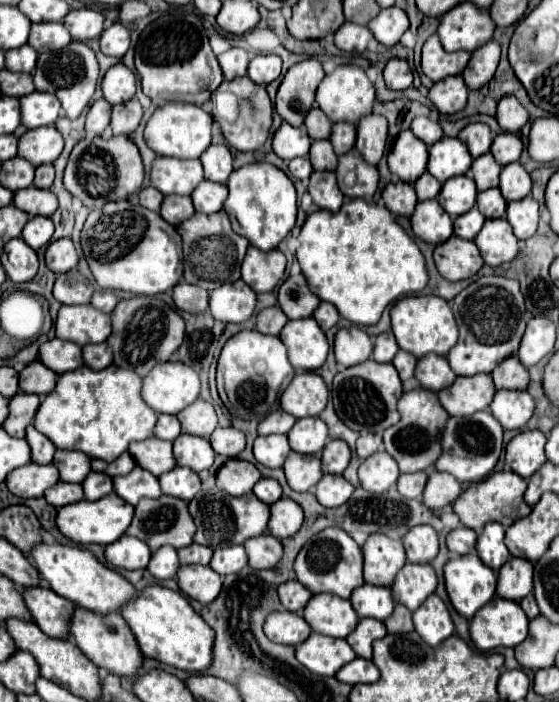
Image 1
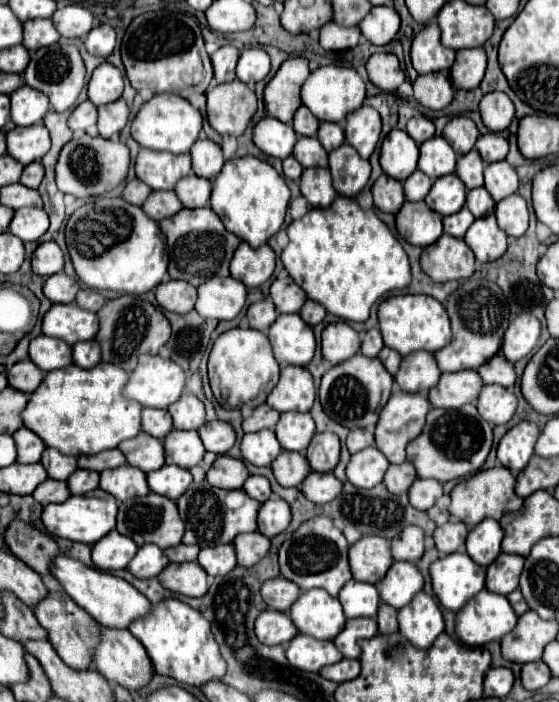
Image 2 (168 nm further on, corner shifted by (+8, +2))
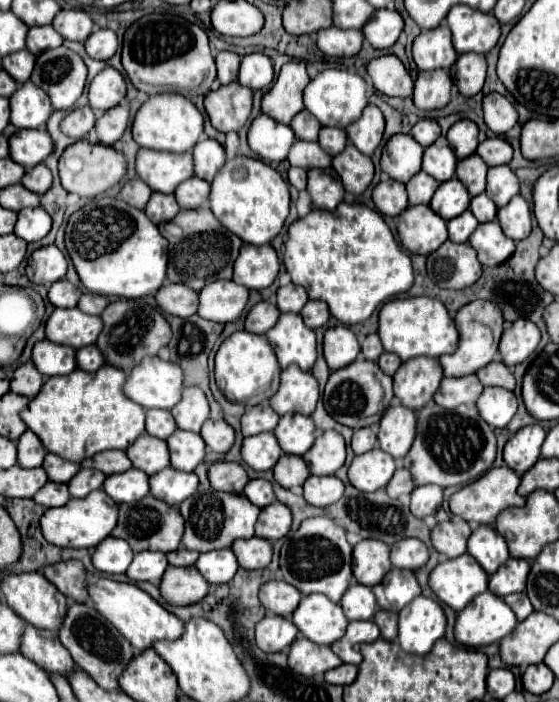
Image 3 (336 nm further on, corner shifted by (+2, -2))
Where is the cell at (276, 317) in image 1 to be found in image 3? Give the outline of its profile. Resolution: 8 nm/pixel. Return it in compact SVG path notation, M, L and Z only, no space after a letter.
M260 301L246 315L246 331L264 335L268 329L272 329L276 325L278 317L280 317L280 311L276 305L272 305L268 301Z

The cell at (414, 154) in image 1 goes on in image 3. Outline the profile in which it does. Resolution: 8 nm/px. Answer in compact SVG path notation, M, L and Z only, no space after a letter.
M392 135L382 149L382 171L400 183L408 183L422 165L422 147L412 135Z

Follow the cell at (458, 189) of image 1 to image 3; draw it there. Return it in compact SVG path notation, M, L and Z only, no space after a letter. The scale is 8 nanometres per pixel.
M452 177L450 181L440 183L440 187L436 189L430 207L444 219L450 221L456 215L462 215L470 205L470 193L466 191L466 187Z

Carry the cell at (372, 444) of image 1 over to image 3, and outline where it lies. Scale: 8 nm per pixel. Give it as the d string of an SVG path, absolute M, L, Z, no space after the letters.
M364 427L364 429L356 429L354 431L354 437L352 437L352 449L356 455L360 453L366 453L370 449L378 447L378 439L376 439L376 433L370 429L370 427Z

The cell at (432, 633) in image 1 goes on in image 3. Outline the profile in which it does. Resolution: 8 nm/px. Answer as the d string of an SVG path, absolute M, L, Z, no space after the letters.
M416 597L398 613L398 643L406 653L426 655L444 637L446 615L434 599Z

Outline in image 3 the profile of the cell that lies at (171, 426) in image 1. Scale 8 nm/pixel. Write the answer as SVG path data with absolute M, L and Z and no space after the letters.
M148 409L146 411L146 433L158 439L168 439L176 431L176 423L170 411Z

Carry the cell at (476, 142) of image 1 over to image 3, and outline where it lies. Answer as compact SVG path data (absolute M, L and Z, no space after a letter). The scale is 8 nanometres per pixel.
M462 119L450 127L446 139L458 159L470 157L478 147L478 127L474 121Z

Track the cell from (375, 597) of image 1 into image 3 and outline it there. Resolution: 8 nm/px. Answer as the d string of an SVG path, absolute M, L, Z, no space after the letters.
M352 583L348 587L340 605L342 605L348 621L372 619L376 613L376 599L374 599L372 589L366 585L360 585L360 583Z

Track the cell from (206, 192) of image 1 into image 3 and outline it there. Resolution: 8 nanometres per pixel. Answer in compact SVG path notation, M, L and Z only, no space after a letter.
M190 177L188 181L182 181L174 197L182 209L198 209L198 207L208 207L208 193L210 193L210 183L198 177Z

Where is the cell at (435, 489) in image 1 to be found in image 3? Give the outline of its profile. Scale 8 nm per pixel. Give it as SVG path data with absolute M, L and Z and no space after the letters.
M422 485L412 491L412 501L410 501L410 511L414 517L428 517L434 515L442 507L442 487L438 485Z

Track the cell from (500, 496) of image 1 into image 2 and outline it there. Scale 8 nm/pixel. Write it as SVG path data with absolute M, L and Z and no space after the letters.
M492 467L492 469L486 469L486 471L480 471L476 475L472 475L470 479L458 483L450 497L452 497L452 503L448 507L450 515L456 517L458 521L466 523L468 529L476 527L480 521L484 521L486 517L492 517L496 521L502 519L504 513L510 513L510 511L518 511L522 509L522 503L524 499L520 499L516 493L514 493L514 487L516 487L516 477L506 469L506 467Z

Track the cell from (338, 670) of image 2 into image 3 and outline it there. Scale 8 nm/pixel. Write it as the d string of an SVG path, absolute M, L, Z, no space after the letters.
M340 665L336 669L330 669L324 673L324 679L332 685L348 685L356 679L358 667L356 665Z

